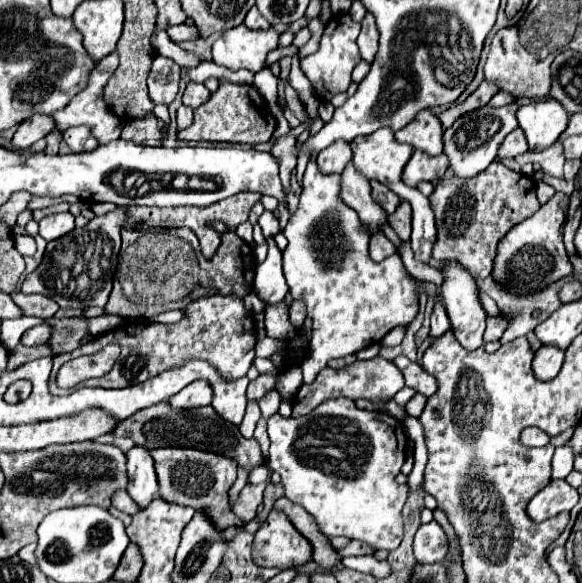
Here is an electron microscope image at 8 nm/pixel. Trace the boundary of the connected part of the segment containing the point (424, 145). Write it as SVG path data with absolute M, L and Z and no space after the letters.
M420 111L414 117L414 123L410 127L404 127L402 131L396 131L398 143L408 143L414 149L426 151L428 155L440 155L442 153L442 125L440 119L432 111Z

